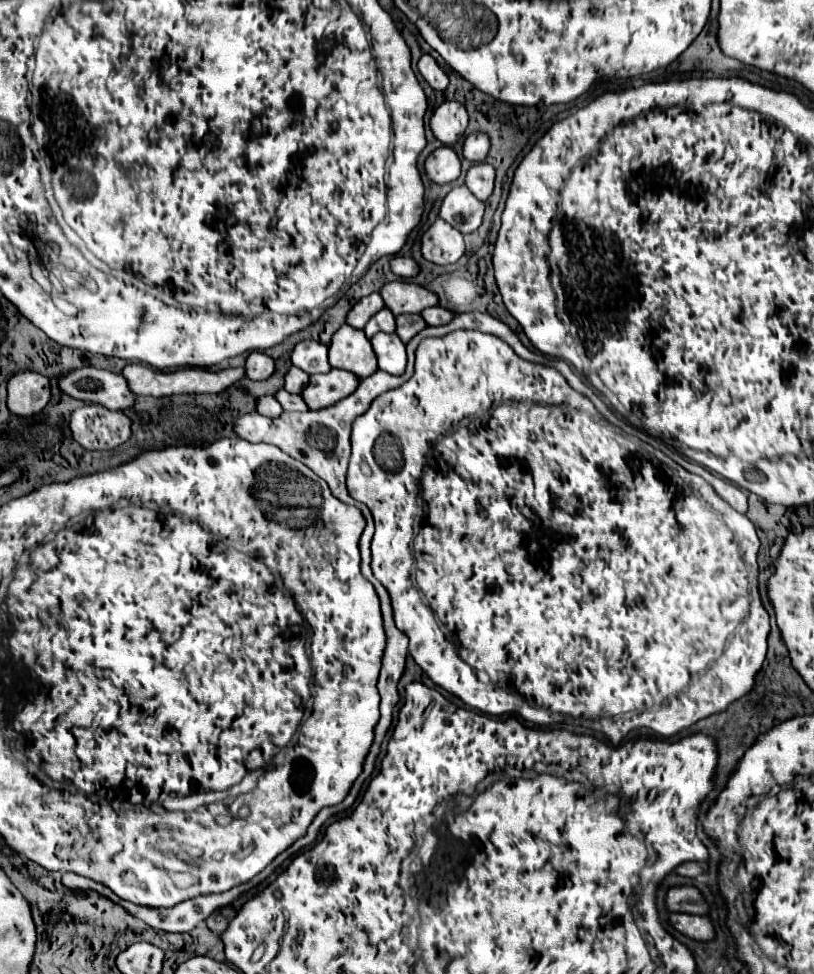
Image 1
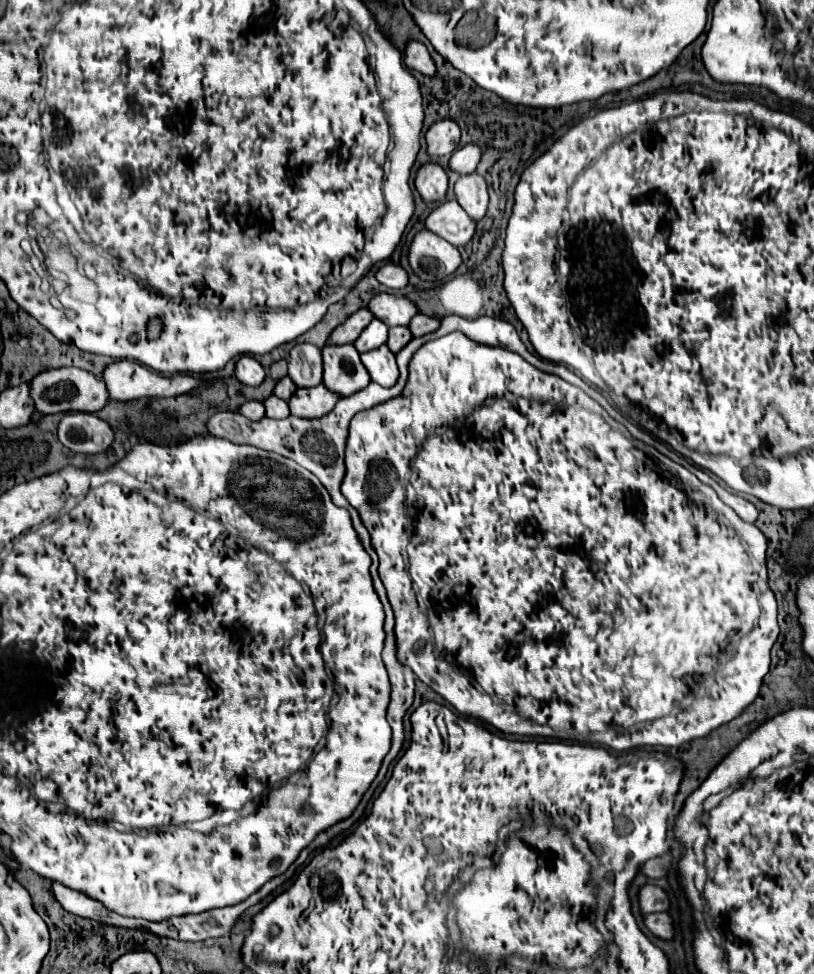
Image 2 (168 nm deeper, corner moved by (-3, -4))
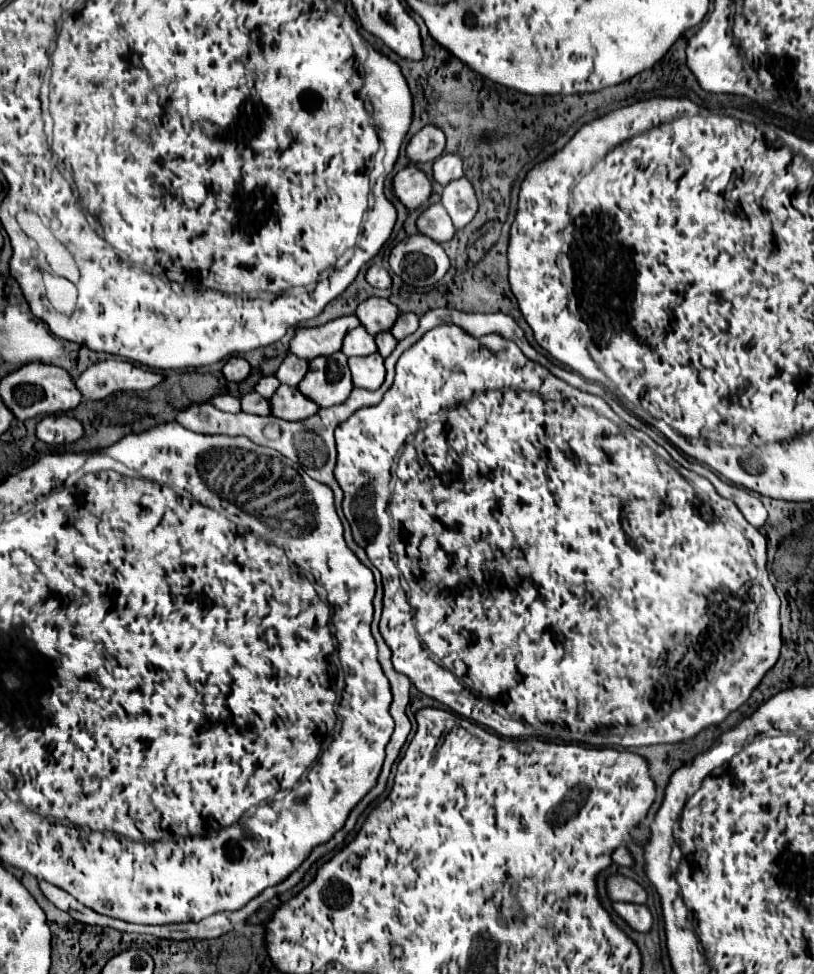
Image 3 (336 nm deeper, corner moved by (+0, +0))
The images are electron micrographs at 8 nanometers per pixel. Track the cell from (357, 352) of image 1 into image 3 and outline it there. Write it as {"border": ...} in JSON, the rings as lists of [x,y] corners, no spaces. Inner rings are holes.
{"border":[[[341,351],[329,357],[315,357],[297,389],[321,409],[343,403],[353,389],[347,357]]]}

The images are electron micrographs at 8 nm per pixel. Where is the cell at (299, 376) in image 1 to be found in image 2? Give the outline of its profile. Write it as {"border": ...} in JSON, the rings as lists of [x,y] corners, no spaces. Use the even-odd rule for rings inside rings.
{"border":[[[286,375],[286,377],[282,377],[282,379],[278,381],[278,385],[276,385],[276,389],[274,389],[274,395],[288,401],[288,399],[292,397],[292,391],[296,391],[296,389],[298,389],[296,383],[292,383],[292,379],[288,379],[288,375]]]}

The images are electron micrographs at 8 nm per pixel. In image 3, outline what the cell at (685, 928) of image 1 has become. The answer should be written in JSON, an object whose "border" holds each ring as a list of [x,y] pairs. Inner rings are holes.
{"border":[[[613,903],[615,913],[635,931],[649,931],[653,917],[645,905],[635,905],[635,903]]]}

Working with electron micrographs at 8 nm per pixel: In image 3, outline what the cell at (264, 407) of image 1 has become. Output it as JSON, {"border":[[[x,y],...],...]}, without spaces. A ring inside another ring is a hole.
{"border":[[[215,395],[209,403],[213,407],[217,407],[219,411],[227,411],[227,413],[239,413],[241,411],[239,399],[237,397],[231,397],[231,395]]]}

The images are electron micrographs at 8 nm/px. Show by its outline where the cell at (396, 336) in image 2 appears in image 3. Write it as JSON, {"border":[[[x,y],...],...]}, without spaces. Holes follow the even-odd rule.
{"border":[[[383,331],[381,335],[375,337],[375,343],[377,343],[377,351],[381,357],[389,357],[389,353],[395,349],[397,345],[397,339],[389,333],[389,331]]]}

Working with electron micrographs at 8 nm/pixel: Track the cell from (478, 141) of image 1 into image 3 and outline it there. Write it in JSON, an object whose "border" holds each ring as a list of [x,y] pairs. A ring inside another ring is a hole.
{"border":[[[441,155],[433,161],[433,181],[439,185],[447,185],[453,179],[463,177],[463,167],[461,167],[461,157],[457,155]]]}

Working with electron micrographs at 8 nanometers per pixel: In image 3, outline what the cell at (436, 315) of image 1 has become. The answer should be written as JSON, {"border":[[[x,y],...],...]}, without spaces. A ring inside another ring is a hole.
{"border":[[[401,313],[395,321],[395,325],[391,327],[391,333],[395,339],[405,339],[407,335],[411,335],[415,329],[419,327],[419,317],[415,313]]]}

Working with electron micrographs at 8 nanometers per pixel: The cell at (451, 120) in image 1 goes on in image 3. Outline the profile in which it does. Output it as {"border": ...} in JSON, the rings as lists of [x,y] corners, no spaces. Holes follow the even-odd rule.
{"border":[[[427,125],[423,127],[417,135],[407,145],[407,157],[411,163],[425,163],[425,161],[435,161],[445,149],[445,135],[433,127]]]}

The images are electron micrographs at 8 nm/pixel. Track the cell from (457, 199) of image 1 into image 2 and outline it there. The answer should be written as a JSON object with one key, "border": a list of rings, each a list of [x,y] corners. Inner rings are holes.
{"border":[[[452,199],[442,203],[428,215],[426,229],[434,231],[448,243],[460,247],[472,239],[476,231],[476,221],[462,209],[462,205],[456,199]]]}

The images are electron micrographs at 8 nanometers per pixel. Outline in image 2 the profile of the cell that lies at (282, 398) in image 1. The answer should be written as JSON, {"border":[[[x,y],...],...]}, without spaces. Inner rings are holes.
{"border":[[[276,395],[268,397],[264,401],[264,407],[266,407],[266,417],[272,417],[272,419],[284,419],[290,415],[288,411],[288,401],[284,399],[276,399]]]}

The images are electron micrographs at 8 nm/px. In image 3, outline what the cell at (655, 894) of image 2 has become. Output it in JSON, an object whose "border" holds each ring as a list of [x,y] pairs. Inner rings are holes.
{"border":[[[609,875],[605,885],[607,885],[607,895],[611,901],[625,901],[625,903],[645,903],[647,901],[645,889],[629,877]]]}

